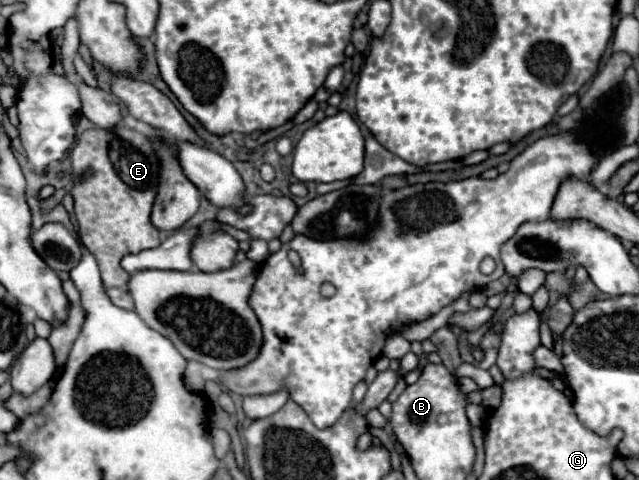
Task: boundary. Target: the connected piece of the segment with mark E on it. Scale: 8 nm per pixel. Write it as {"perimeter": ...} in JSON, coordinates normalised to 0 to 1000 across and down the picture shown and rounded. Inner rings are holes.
{"perimeter":[[[185,256],[175,269],[131,273],[119,290],[110,335],[113,365],[125,369],[125,381],[110,394],[125,469],[125,502],[150,535],[163,598],[194,598],[200,573],[188,556],[191,531],[254,506],[254,485],[235,465],[235,440],[250,381],[247,323],[228,281]]]}

